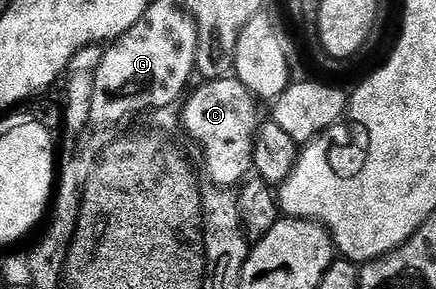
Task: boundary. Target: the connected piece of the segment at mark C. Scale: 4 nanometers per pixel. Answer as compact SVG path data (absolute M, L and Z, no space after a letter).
M215 77L203 81L193 91L182 104L183 127L199 142L208 177L219 187L238 188L253 171L255 133L261 122L259 111L255 108L257 100L244 83L234 77Z

